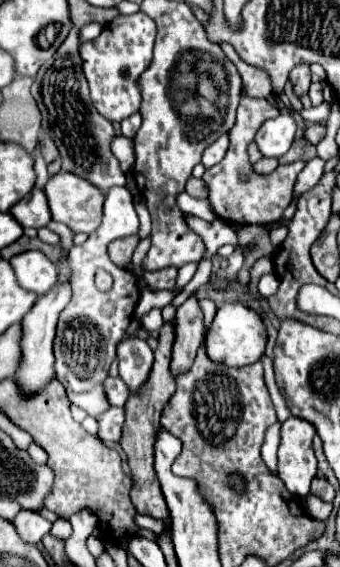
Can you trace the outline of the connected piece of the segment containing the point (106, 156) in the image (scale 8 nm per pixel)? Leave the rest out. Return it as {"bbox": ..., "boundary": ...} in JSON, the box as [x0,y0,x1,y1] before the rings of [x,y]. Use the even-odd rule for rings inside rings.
{"bbox":[32,29,126,193],"boundary":[[[72,29],[60,49],[54,53],[54,59],[40,67],[32,85],[32,95],[42,113],[42,129],[56,141],[60,151],[62,171],[74,173],[96,185],[102,193],[108,193],[116,185],[126,185],[126,177],[118,165],[118,159],[110,151],[110,143],[116,137],[116,131],[112,123],[96,111],[90,99],[78,47],[78,29]]]}

